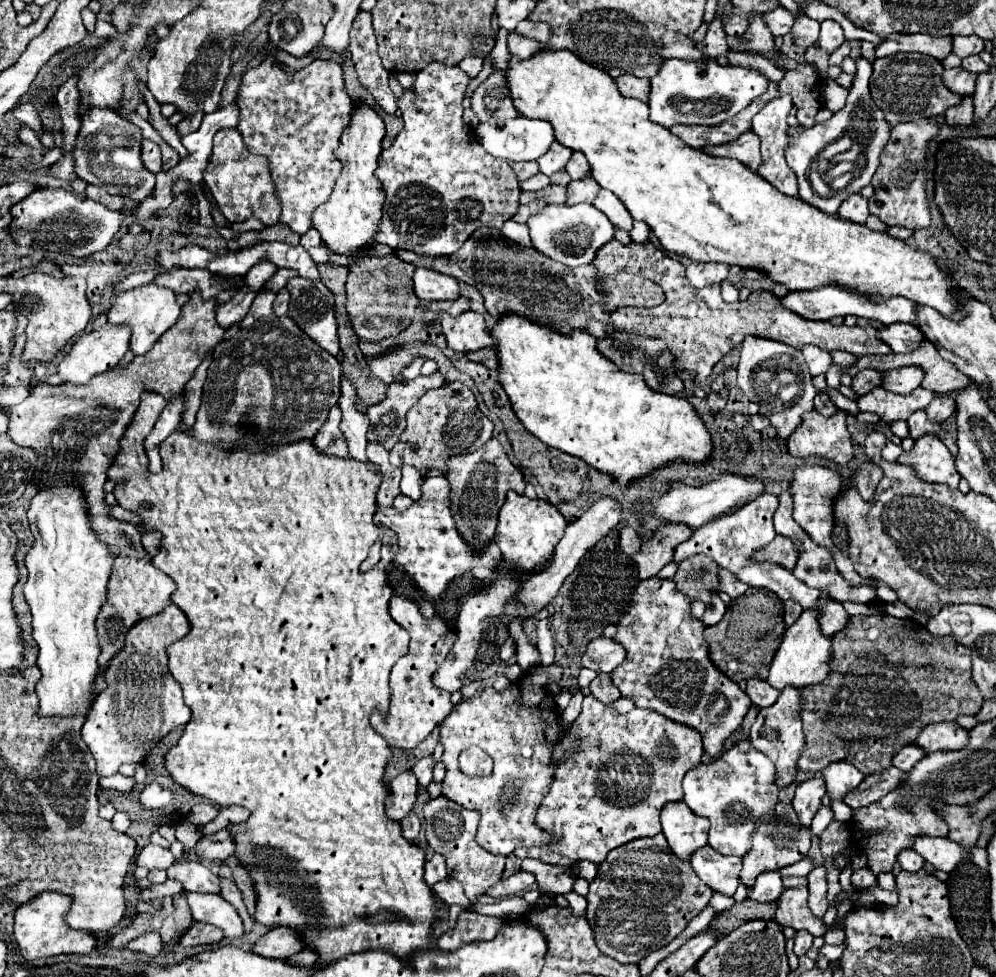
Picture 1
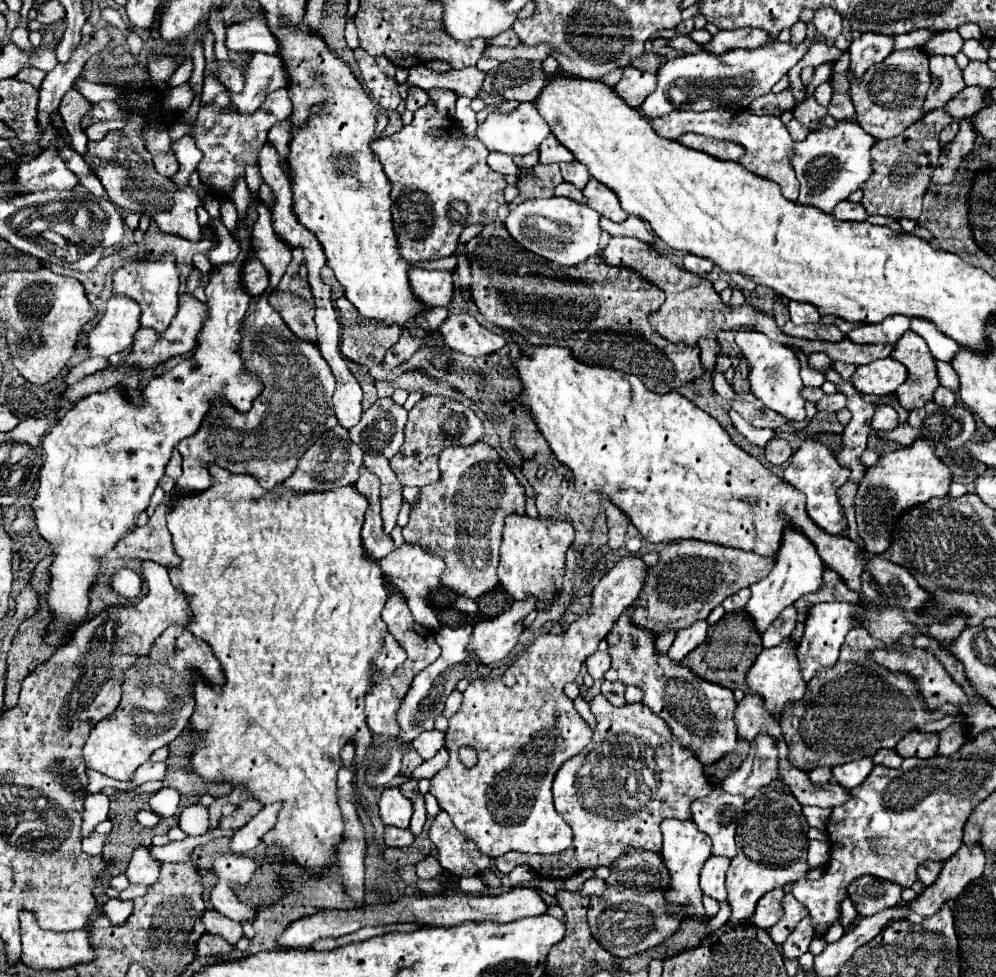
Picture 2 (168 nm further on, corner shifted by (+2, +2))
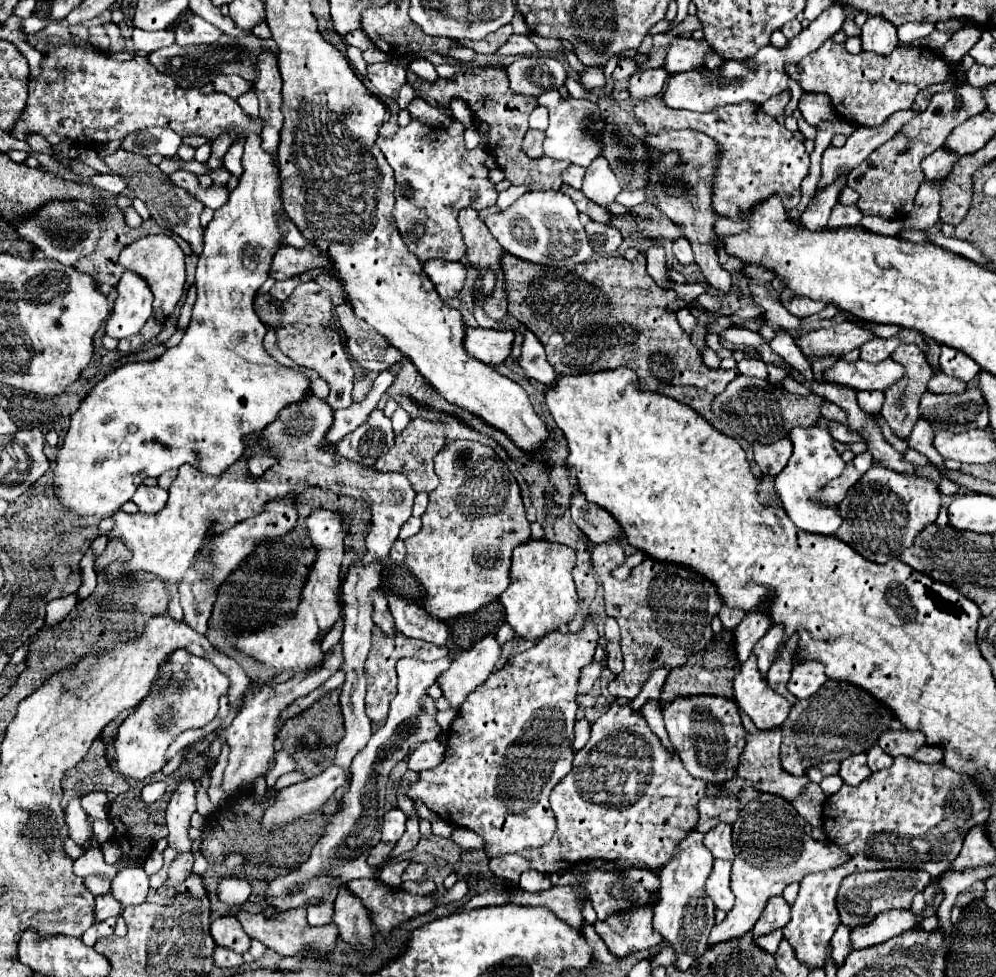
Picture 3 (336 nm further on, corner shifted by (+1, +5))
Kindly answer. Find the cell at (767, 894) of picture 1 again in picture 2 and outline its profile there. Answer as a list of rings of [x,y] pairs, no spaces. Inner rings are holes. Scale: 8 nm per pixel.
[[[776,888],[776,890],[768,892],[766,896],[762,896],[758,906],[756,906],[756,912],[752,916],[752,924],[756,928],[770,930],[782,918],[782,914],[784,914],[782,898],[784,898],[784,890],[782,888]]]

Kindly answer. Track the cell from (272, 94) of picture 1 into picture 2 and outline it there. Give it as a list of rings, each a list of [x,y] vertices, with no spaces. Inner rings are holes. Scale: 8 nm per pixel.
[[[284,120],[284,122],[278,122],[272,126],[272,130],[268,132],[268,142],[276,146],[276,150],[280,152],[280,158],[284,162],[284,170],[288,174],[288,168],[286,168],[286,158],[288,158],[288,144],[290,144],[290,122]]]

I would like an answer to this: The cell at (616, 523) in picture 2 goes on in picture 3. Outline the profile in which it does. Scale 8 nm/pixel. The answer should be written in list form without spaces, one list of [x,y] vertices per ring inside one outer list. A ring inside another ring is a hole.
[[[577,489],[571,497],[571,517],[593,543],[607,543],[623,535],[623,527],[617,523],[617,519],[609,515],[607,509],[589,503],[585,495]]]

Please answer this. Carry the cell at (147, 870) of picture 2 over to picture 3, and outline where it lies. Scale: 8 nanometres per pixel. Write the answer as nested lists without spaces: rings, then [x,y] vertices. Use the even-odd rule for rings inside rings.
[[[143,867],[121,869],[111,883],[111,893],[123,903],[123,907],[143,903],[149,893],[149,875]]]

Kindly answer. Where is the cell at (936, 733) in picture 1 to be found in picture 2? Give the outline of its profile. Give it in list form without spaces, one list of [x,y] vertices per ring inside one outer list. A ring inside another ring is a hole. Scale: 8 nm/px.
[[[908,732],[894,748],[902,758],[930,758],[938,750],[938,734]]]

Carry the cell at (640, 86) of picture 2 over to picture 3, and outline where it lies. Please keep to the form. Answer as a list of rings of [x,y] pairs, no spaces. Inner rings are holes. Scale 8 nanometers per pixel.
[[[647,69],[647,71],[637,71],[629,79],[629,95],[631,99],[651,99],[659,95],[665,87],[665,69]]]

